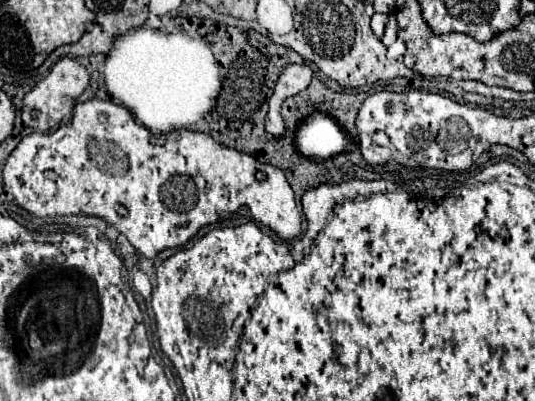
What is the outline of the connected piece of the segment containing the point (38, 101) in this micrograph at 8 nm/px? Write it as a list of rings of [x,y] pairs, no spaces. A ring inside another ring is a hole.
[[[69,57],[59,59],[53,65],[53,69],[49,71],[49,75],[45,79],[41,79],[23,97],[23,107],[21,107],[23,125],[31,127],[31,129],[37,129],[37,131],[43,131],[43,133],[55,131],[71,115],[77,97],[85,91],[87,85],[89,85],[89,73],[87,73],[87,69],[81,63],[77,63],[75,59],[69,59]]]

